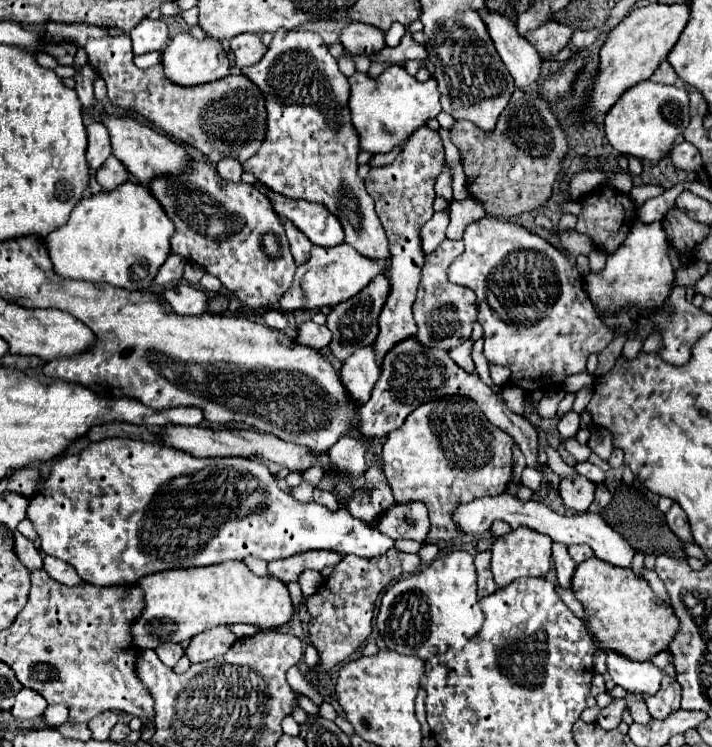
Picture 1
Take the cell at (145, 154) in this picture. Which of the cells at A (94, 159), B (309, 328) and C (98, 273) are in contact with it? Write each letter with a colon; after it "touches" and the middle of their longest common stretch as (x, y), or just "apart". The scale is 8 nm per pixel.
A: touches (108, 135)
B: apart
C: touches (138, 182)

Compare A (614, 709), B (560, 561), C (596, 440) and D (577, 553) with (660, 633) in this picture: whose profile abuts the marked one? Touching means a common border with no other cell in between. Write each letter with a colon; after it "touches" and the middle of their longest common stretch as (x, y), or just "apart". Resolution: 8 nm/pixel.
A: apart
B: touches (572, 575)
C: apart
D: touches (584, 560)

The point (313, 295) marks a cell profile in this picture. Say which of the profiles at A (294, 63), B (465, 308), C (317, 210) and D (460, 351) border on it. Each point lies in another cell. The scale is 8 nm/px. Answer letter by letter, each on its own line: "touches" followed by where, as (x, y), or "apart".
A: touches (361, 253)
B: apart
C: touches (328, 246)
D: apart

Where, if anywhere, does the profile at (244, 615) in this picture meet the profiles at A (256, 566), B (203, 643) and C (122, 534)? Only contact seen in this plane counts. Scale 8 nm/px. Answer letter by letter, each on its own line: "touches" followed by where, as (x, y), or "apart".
A: touches (252, 571)
B: touches (204, 631)
C: touches (189, 567)

